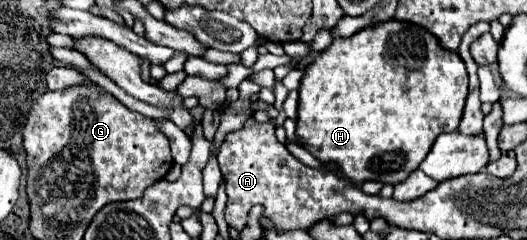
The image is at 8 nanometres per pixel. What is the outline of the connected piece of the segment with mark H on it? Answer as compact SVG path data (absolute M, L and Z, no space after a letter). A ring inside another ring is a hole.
M389 20L379 28L365 28L347 40L333 40L307 68L299 86L297 138L319 162L337 164L339 172L355 184L377 180L403 182L429 154L435 138L459 128L467 98L467 70L459 54L435 44L435 38L415 24Z

